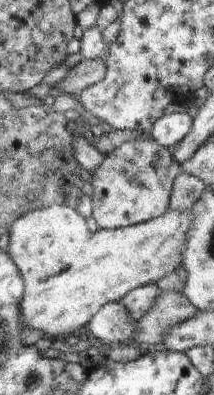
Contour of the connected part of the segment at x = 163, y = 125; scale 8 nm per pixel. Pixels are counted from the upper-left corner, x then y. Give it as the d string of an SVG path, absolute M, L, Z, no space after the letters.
M188 113L162 115L154 121L153 127L149 128L149 136L156 144L168 149L188 134L192 119Z

